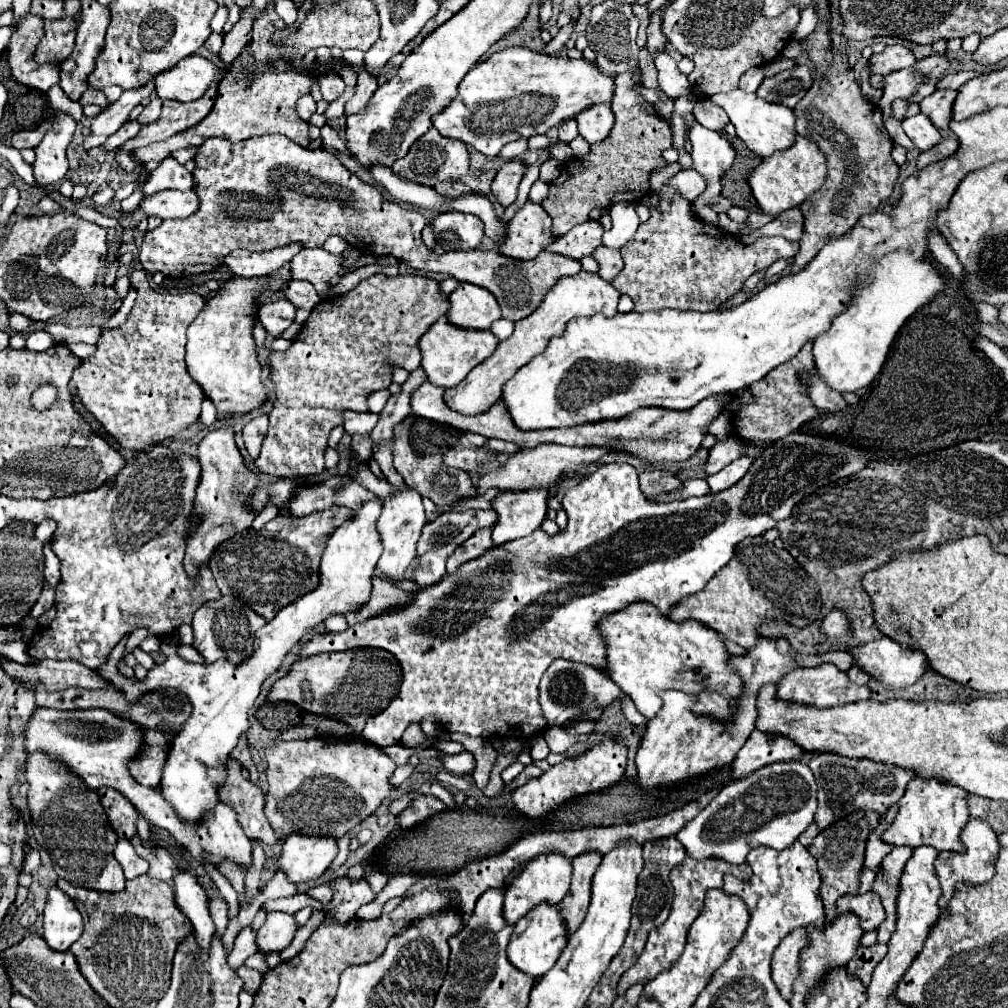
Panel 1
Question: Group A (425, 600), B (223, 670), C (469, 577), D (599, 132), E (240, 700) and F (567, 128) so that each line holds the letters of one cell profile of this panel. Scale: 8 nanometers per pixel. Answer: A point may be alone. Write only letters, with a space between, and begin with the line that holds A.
A C
B E
D
F

